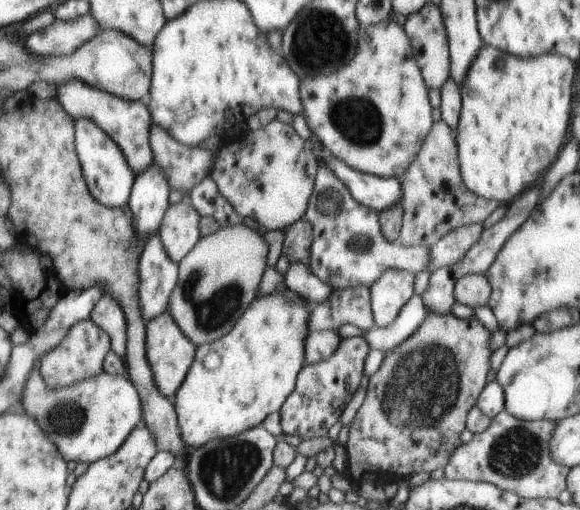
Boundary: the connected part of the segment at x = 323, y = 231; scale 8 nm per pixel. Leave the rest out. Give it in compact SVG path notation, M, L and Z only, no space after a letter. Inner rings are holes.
M319 162L318 173L315 179L315 191L308 204L308 210L303 219L308 220L314 228L312 246L310 246L310 268L312 273L324 284L336 290L350 288L352 286L366 286L370 288L386 270L404 270L415 275L428 271L430 264L430 249L424 246L404 246L399 239L389 242L381 232L379 214L372 208L367 208L357 202L348 188L340 182L340 178L334 176L332 168L326 162Z

